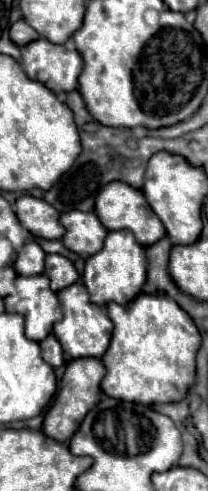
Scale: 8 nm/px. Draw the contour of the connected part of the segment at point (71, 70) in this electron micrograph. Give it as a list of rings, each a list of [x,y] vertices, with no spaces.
[[[37,39],[21,47],[21,67],[29,79],[43,83],[53,93],[75,91],[77,77],[83,69],[83,57],[77,51],[65,49],[65,45]]]

